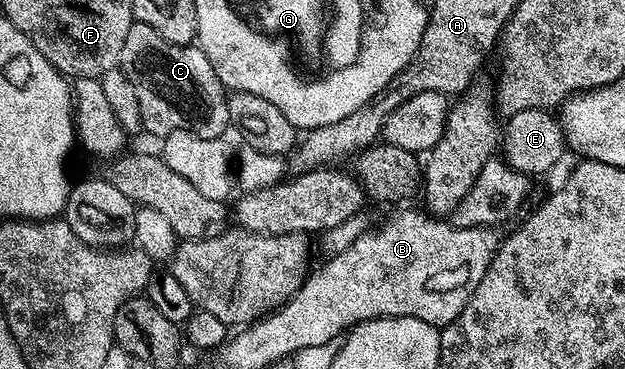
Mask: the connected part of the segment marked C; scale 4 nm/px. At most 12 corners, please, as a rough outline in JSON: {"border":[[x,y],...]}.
{"border":[[133,21],[118,69],[143,129],[225,137],[228,94],[199,45]]}

